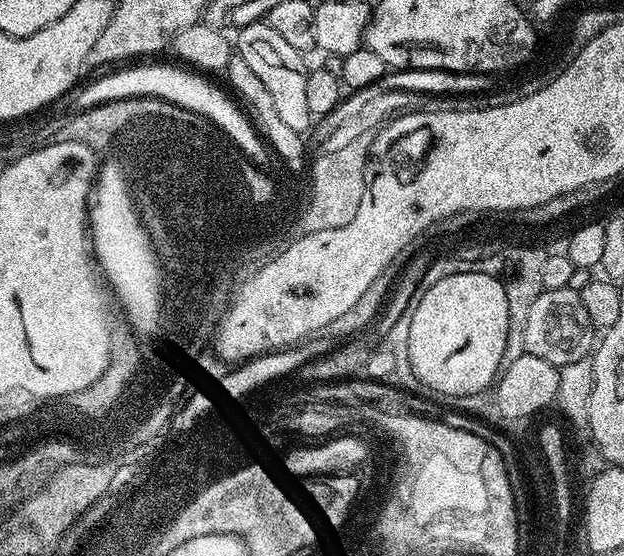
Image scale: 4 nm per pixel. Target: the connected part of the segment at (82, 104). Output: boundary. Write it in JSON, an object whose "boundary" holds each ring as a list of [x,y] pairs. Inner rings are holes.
{"boundary":[[[152,62],[141,63],[144,64],[141,68],[124,66],[119,70],[109,71],[112,72],[109,76],[104,76],[101,80],[86,85],[84,89],[81,87],[75,93],[75,96],[77,95],[75,107],[80,110],[87,110],[112,100],[130,99],[132,97],[160,97],[161,100],[168,100],[172,104],[178,104],[207,117],[244,155],[249,158],[256,158],[255,156],[260,152],[260,144],[262,148],[262,140],[253,121],[243,111],[240,113],[214,85],[207,84],[204,81],[207,79],[203,75],[192,70],[185,70],[183,67],[180,67],[181,69],[171,68],[168,64],[148,63]],[[120,70],[121,72],[116,72]],[[183,70],[188,72],[183,72]]]}

